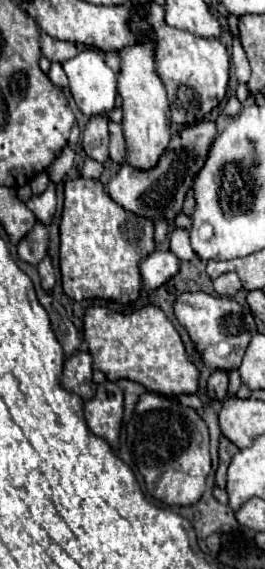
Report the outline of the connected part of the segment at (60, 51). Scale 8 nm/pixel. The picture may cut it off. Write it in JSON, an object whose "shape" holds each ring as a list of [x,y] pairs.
{"shape":[[[41,30],[41,56],[49,58],[51,62],[63,64],[69,58],[73,58],[75,54],[77,54],[77,46],[75,44],[61,42],[61,40],[51,40],[51,36]]]}

